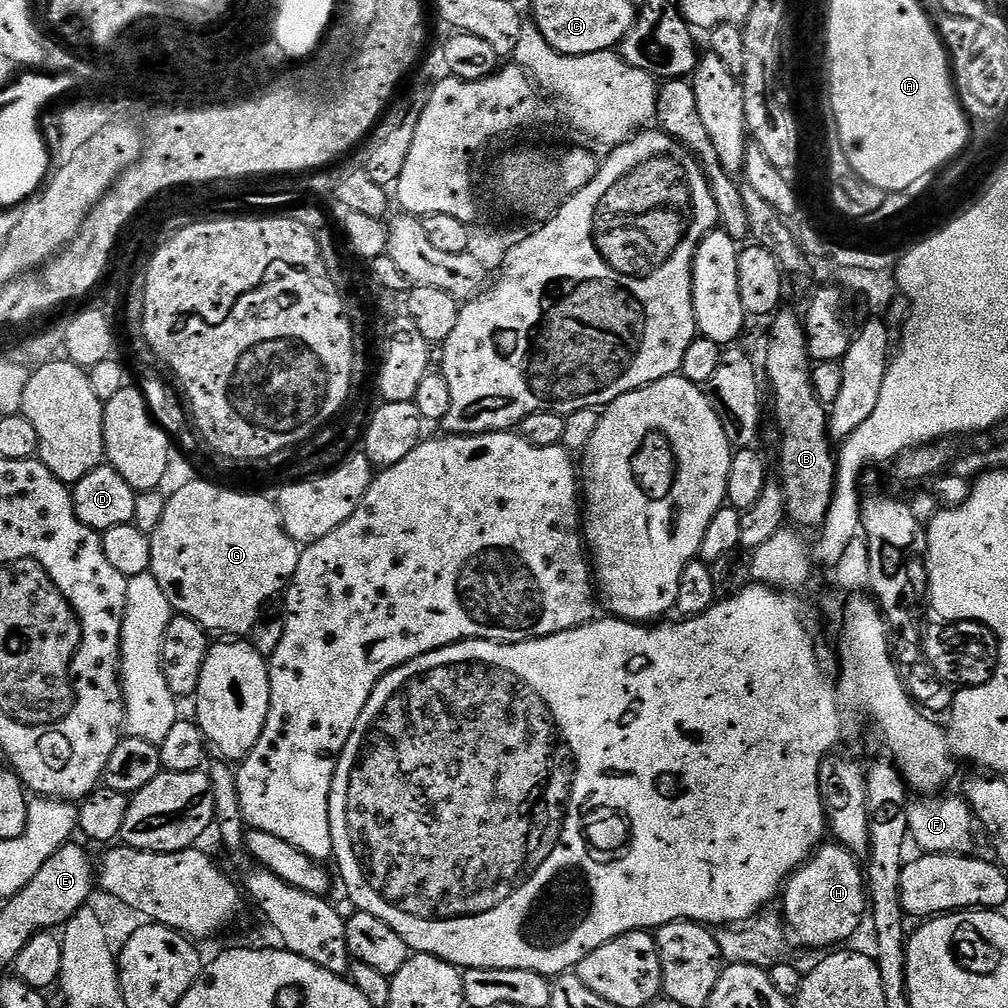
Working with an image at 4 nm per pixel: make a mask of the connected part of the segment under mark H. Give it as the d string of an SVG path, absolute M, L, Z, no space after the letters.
M835 842L828 843L825 843L823 846L817 848L812 859L809 860L808 863L806 864L801 864L800 867L797 868L796 871L793 872L792 875L788 877L782 889L782 901L784 900L784 908L782 907L782 916L783 919L786 921L787 927L791 929L791 931L792 928L794 931L796 931L797 938L800 939L801 942L804 943L806 947L824 948L823 950L835 949L837 946L843 945L840 944L843 942L843 940L850 939L851 936L854 935L855 932L859 930L860 923L862 923L863 920L865 923L866 913L869 911L870 908L870 901L866 891L866 876L865 873L862 871L861 861L858 859L857 856L855 856L853 852L848 851L847 848Z

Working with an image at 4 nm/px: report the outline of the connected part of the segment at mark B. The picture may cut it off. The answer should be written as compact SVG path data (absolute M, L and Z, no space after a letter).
M783 312L771 321L772 337L768 340L768 376L772 379L772 400L776 403L776 424L780 427L778 480L784 486L787 519L791 523L793 520L794 523L801 524L796 525L801 529L819 529L828 517L836 489L838 456L828 430L829 409L820 400L816 384L812 380L808 335L804 333L799 315Z

